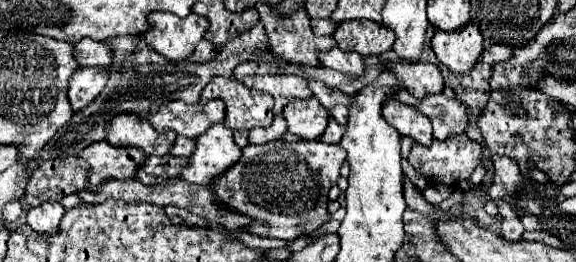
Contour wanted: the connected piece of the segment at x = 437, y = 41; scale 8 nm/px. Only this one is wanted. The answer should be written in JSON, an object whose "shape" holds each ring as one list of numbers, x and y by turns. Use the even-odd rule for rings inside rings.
{"shape":[[466,23,456,31,434,31,430,47,452,73,470,71,484,49,480,29,474,23]]}

